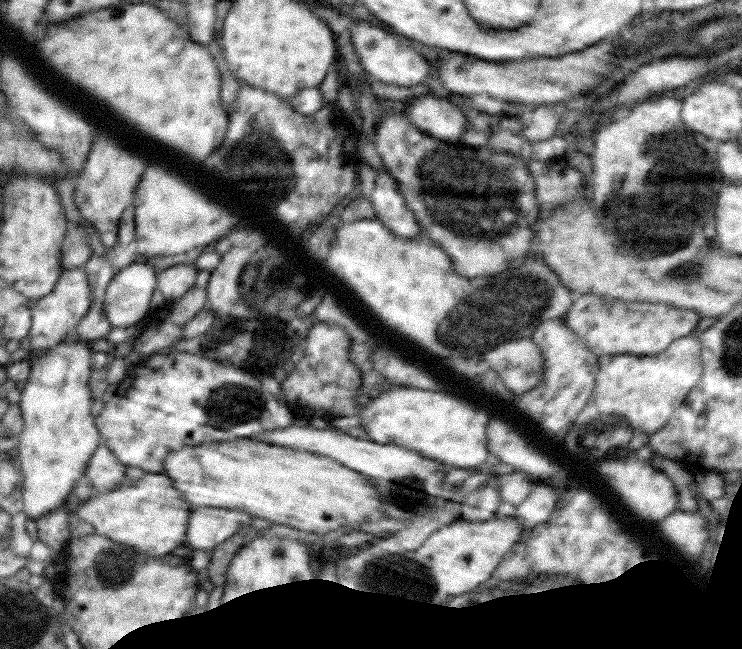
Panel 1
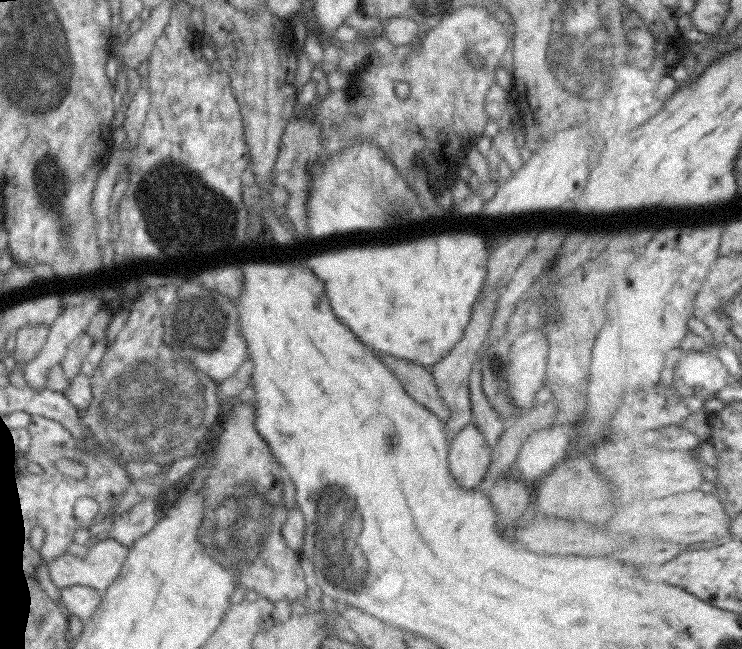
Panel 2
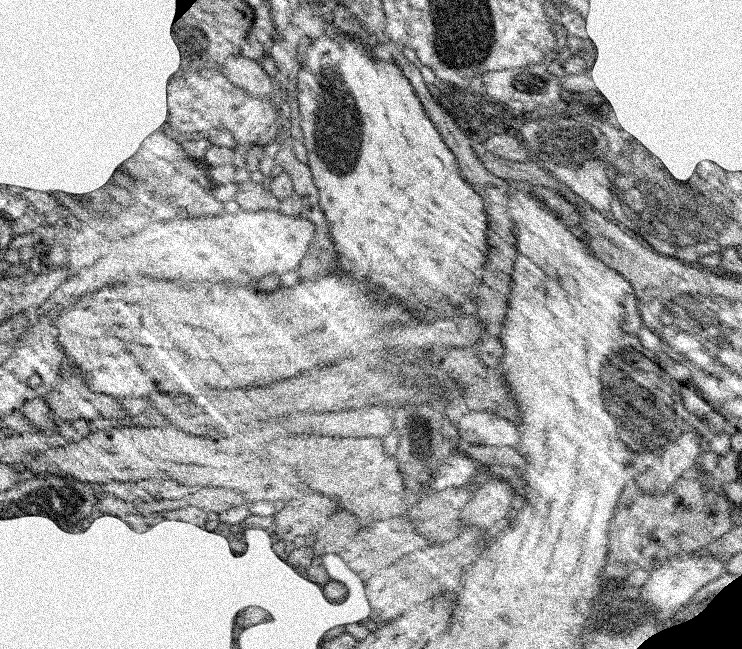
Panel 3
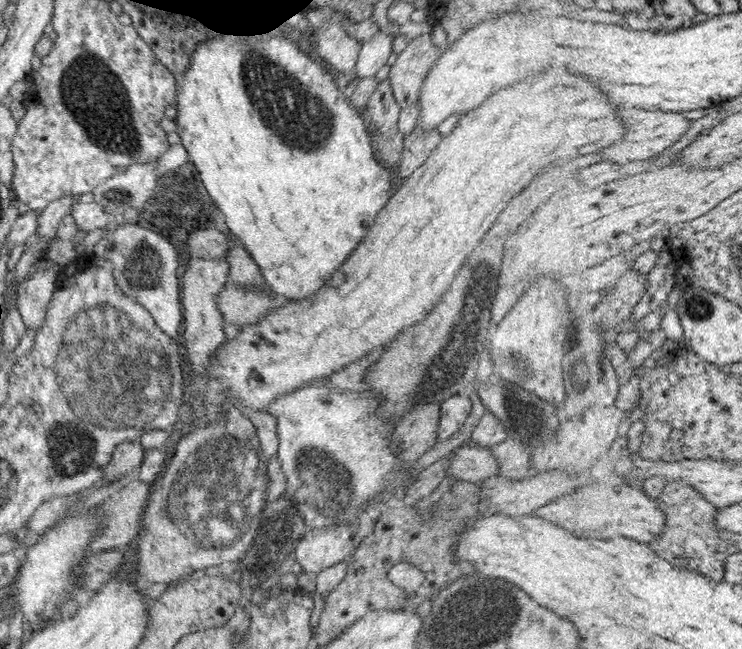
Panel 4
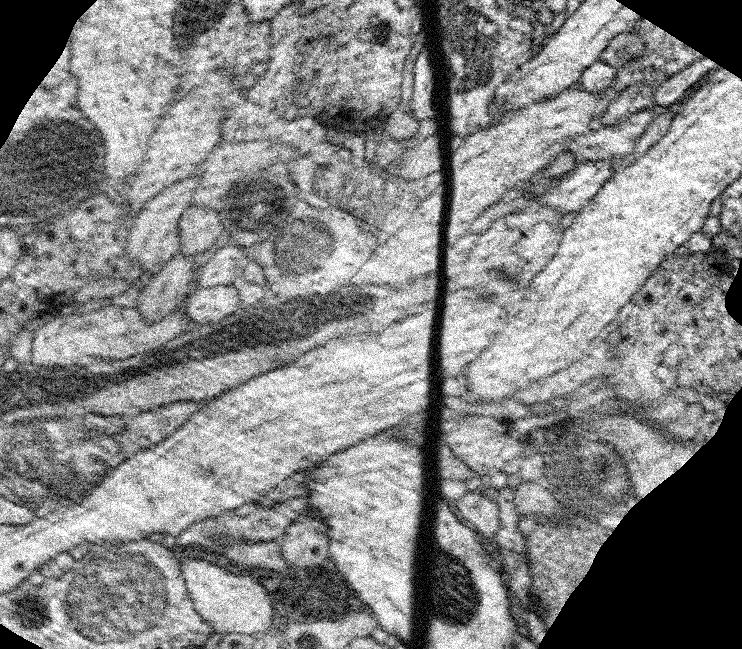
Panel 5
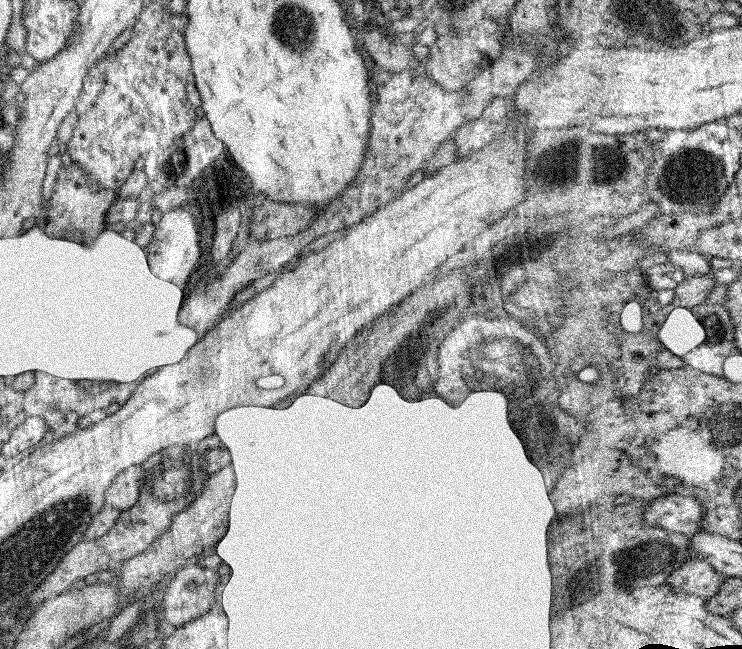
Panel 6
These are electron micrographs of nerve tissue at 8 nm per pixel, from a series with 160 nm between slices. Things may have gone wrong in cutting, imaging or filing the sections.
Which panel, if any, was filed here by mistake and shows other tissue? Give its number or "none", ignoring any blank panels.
1

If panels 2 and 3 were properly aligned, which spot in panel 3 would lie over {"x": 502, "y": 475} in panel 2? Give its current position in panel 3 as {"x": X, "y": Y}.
{"x": 466, "y": 466}

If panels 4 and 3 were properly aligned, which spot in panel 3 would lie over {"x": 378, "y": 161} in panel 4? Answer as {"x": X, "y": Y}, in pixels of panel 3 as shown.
{"x": 330, "y": 221}

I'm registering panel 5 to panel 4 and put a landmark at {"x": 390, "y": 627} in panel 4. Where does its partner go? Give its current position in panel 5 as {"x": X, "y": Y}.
{"x": 9, "y": 238}

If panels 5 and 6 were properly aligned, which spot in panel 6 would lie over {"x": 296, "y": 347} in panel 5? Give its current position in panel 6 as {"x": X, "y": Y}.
{"x": 402, "y": 324}

